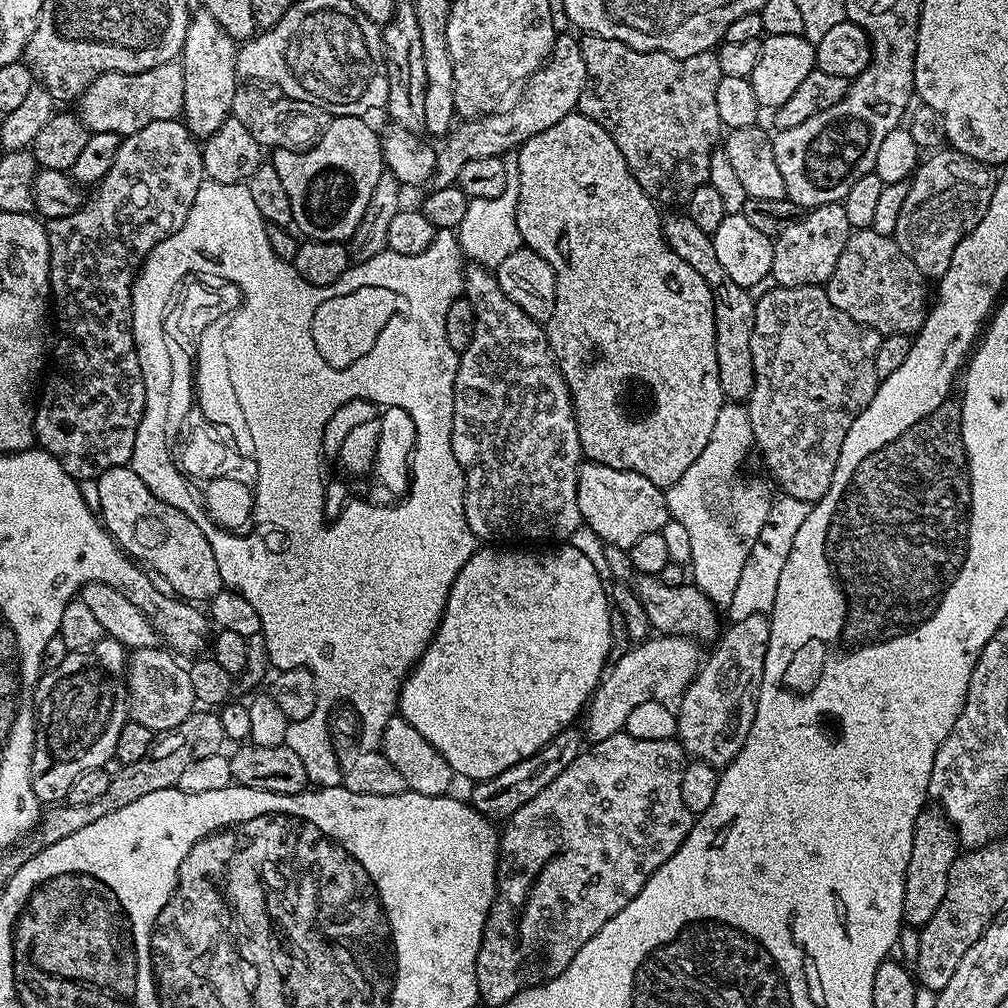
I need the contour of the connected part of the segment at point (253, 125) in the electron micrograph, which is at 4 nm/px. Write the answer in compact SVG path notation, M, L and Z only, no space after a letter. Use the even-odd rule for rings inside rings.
M260 86L237 87L232 103L231 119L242 122L250 134L265 149L275 150L285 148L291 152L311 148L322 138L322 134L328 129L330 119L328 113L323 112L318 106L301 100L291 100L289 96L280 94L271 100ZM248 87L248 88L244 88Z

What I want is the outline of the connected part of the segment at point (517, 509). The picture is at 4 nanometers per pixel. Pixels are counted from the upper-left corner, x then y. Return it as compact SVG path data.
M469 263L464 270L464 291L463 295L470 302L470 306L474 310L474 318L476 325L474 326L474 338L470 342L470 346L465 352L459 353L460 365L456 371L454 378L454 426L452 427L452 445L454 446L454 458L458 458L458 466L462 466L464 471L464 513L466 514L466 522L470 526L470 530L474 533L477 541L480 542L508 542L504 540L552 540L548 542L564 542L574 534L582 525L580 519L580 511L578 510L578 474L580 473L580 465L582 463L582 453L580 450L580 439L578 438L578 426L576 425L576 415L574 414L574 406L572 405L572 396L568 393L566 382L560 373L560 367L556 365L556 357L552 354L552 347L548 345L547 331L535 320L530 318L530 314L526 314L526 310L519 308L514 302L510 302L510 298L506 298L506 294L502 294L502 286L498 286L495 275L489 269L475 263Z

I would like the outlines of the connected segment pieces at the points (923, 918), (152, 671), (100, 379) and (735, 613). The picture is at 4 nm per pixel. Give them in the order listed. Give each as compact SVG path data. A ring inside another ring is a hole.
M925 810L916 819L914 830L914 846L910 846L910 862L906 866L906 894L904 895L904 924L909 929L923 928L930 918L934 918L934 910L946 898L946 886L950 878L952 863L958 855L956 829L939 810Z
M163 647L137 648L128 658L128 715L134 722L142 722L153 734L174 730L197 707L187 667L175 659L179 660Z
M183 119L150 122L150 126L142 126L142 130L121 139L118 155L114 158L114 166L110 166L110 174L106 174L106 178L95 185L96 197L93 200L92 197L85 199L84 205L78 210L74 210L74 214L66 214L66 218L54 218L47 221L48 249L50 250L48 286L50 300L54 305L54 320L56 316L57 322L60 323L60 337L57 340L55 337L54 356L56 352L56 361L53 364L51 361L50 371L47 373L47 376L49 375L48 381L46 381L47 376L43 381L43 384L45 383L44 393L41 396L39 393L38 396L36 444L54 458L58 458L62 470L66 470L66 474L70 474L78 482L95 480L97 476L111 468L123 468L131 461L134 454L134 438L138 434L138 426L144 417L146 386L142 378L140 359L136 353L136 343L132 337L132 283L136 281L140 266L150 254L150 250L154 250L154 246L158 246L158 242L162 242L170 234L174 234L174 230L178 230L182 226L182 222L186 222L186 214L190 214L190 206L194 206L194 198L205 179L201 145Z
M781 495L773 501L767 521L759 531L754 547L750 550L750 555L742 568L741 579L737 589L734 590L734 596L726 606L726 612L731 621L742 621L750 618L754 613L766 614L771 611L778 590L779 575L782 574L782 566L786 566L790 550L793 549L794 537L798 534L799 527L806 522L806 517L810 514L811 509L812 505L808 502L785 495Z

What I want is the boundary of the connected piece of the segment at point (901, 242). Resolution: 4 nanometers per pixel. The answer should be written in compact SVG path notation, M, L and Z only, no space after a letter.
M936 150L929 156L932 157L926 162L924 160L911 174L909 194L902 203L901 213L898 214L894 239L906 254L906 258L910 258L914 266L918 266L920 273L929 281L936 282L946 274L958 242L962 242L962 238L966 238L966 234L970 234L970 230L974 230L974 226L982 222L986 206L990 206L990 198L994 194L997 173L989 165L955 150Z

